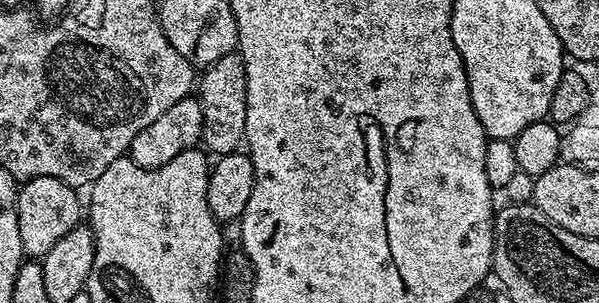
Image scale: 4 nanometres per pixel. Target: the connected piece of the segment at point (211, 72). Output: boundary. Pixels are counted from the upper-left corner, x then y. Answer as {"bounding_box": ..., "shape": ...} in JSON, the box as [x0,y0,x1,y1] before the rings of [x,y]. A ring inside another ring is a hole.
{"bounding_box":[198,53,246,156],"shape":[[[239,53],[222,57],[214,65],[203,68],[198,79],[198,102],[202,109],[204,134],[202,143],[213,156],[230,155],[241,150],[246,129],[246,69]]]}

